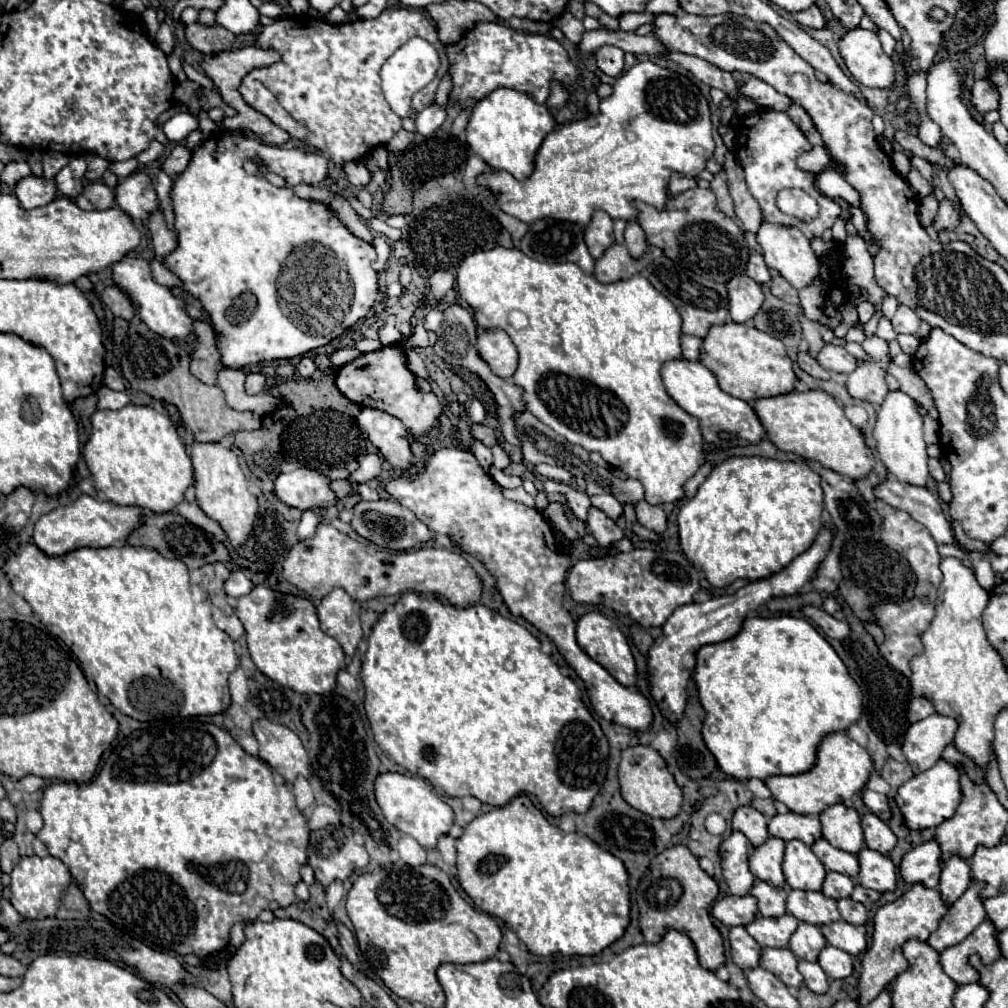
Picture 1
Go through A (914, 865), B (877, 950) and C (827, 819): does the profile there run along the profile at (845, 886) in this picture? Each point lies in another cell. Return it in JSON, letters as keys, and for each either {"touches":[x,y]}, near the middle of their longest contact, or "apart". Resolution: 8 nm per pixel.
{"A":"apart","B":"apart","C":"apart"}

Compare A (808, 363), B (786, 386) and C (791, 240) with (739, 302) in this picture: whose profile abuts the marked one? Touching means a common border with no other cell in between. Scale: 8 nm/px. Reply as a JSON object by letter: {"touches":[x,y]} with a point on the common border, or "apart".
{"A":"apart","B":{"touches":[740,322]},"C":"apart"}

